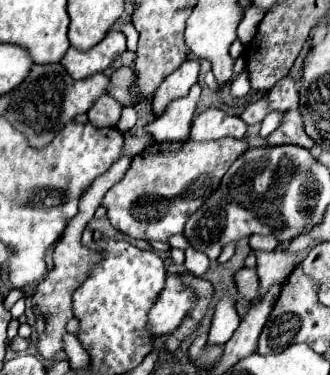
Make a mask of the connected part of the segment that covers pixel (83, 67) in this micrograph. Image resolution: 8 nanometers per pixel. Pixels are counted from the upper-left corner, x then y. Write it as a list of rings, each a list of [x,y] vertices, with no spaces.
[[[108,31],[106,37],[88,51],[70,47],[62,57],[62,65],[72,79],[84,79],[104,71],[118,55],[126,51],[126,37],[122,31]]]

